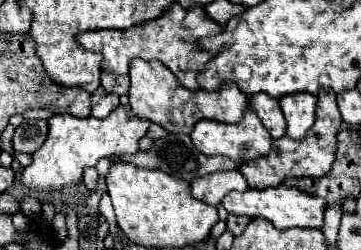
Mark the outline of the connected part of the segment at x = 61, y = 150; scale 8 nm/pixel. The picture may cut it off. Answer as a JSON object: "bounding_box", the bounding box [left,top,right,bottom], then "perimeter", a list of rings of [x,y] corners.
{"bounding_box":[22,105,150,193],"perimeter":[[[118,105],[106,119],[76,119],[72,115],[52,115],[48,119],[48,139],[38,151],[32,153],[32,163],[22,171],[22,183],[40,193],[62,189],[68,183],[80,183],[84,167],[94,167],[98,159],[110,157],[114,153],[136,153],[138,141],[146,135],[148,127],[150,121],[136,117],[124,105]]]}

